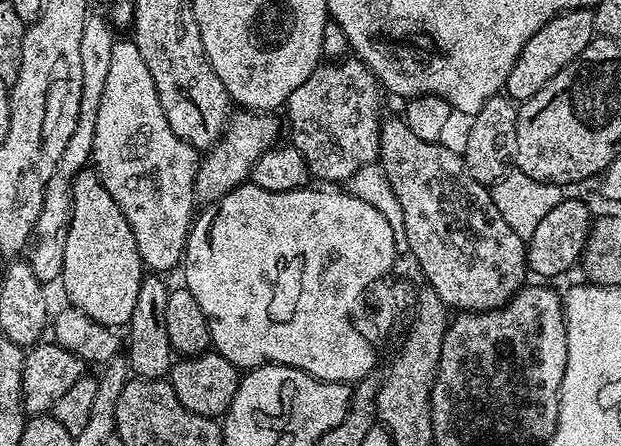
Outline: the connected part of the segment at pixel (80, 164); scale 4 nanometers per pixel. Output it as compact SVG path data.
M86 16L83 23L83 36L79 42L79 55L83 66L83 91L79 99L79 119L75 131L71 131L71 139L67 139L67 147L63 147L63 155L59 159L55 175L51 175L45 188L43 211L39 211L39 219L33 228L31 248L27 253L31 271L35 271L35 275L42 283L56 282L63 271L67 231L73 214L73 179L93 160L95 119L99 115L99 99L103 95L103 87L107 84L107 71L111 68L111 47L115 40L114 26L106 18L105 22L103 18L93 16Z

